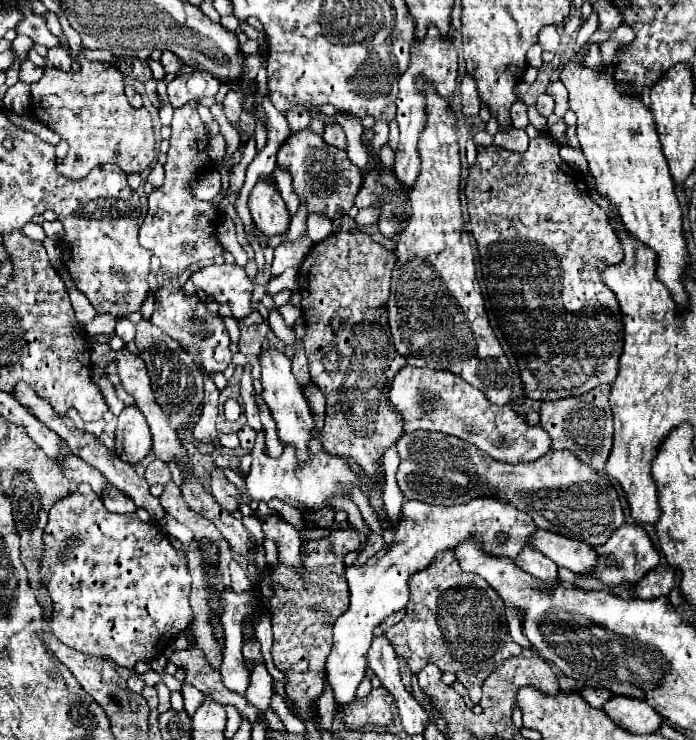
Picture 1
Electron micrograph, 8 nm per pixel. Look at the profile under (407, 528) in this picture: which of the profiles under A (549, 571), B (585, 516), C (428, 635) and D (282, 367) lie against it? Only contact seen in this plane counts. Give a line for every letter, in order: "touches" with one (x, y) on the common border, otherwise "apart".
A: touches (519, 552)
B: touches (478, 497)
C: touches (422, 570)
D: apart

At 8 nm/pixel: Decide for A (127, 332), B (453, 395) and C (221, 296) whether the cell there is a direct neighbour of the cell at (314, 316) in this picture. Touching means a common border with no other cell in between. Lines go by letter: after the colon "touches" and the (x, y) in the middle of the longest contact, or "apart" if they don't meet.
A: apart
B: touches (391, 402)
C: apart

